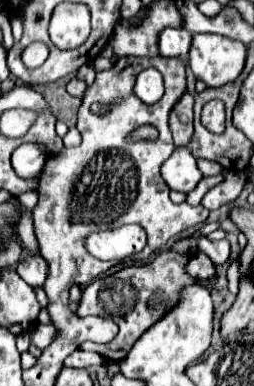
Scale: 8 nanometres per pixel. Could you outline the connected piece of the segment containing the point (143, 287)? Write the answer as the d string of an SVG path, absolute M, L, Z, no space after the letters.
M168 249L168 251L160 251L152 263L146 263L140 267L136 267L136 265L124 267L106 279L96 279L94 283L90 283L82 293L82 301L78 305L76 315L80 315L80 317L84 317L84 315L114 317L114 321L120 325L120 333L116 335L116 339L110 345L82 343L80 347L86 351L96 351L104 359L122 361L130 353L130 347L140 339L140 335L144 331L148 331L158 319L162 319L162 315L166 311L170 311L172 307L178 305L180 291L184 287L202 285L208 291L212 291L210 279L196 279L196 277L186 275L188 261L190 261L190 255Z

